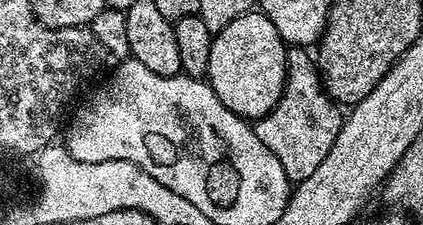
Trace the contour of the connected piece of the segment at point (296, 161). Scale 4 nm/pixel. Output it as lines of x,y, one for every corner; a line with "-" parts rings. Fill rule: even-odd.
304,47
288,49
288,70
280,101
254,125
258,139
262,139
274,155
278,155
282,171
286,171
289,181
293,183
310,179
310,175
318,171
322,159
330,155
330,147
334,147
334,139
338,139
338,131
345,119
341,106
324,89
313,54
311,57
308,53
311,52

